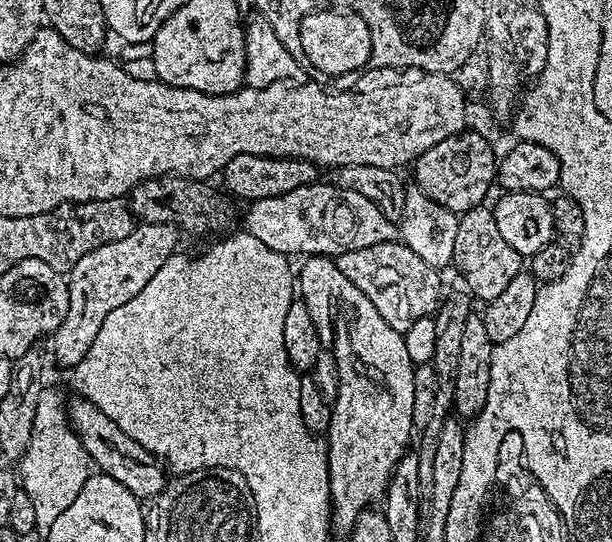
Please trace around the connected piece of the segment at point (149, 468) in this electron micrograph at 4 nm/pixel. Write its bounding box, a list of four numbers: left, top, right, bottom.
[68,397,168,501]

